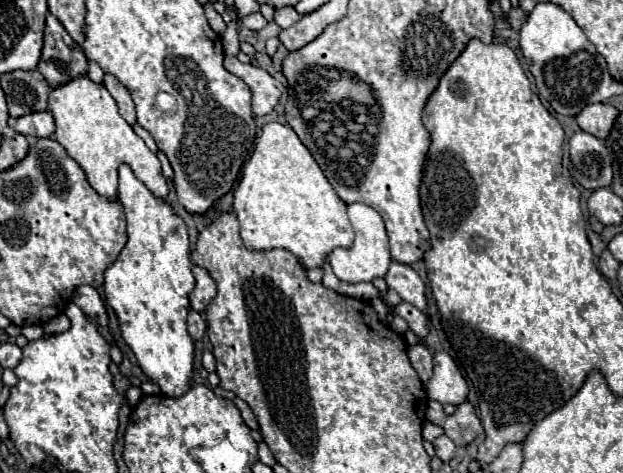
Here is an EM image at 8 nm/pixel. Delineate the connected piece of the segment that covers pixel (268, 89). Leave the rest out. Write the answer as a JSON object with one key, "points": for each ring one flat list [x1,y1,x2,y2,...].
{"points":[[236,56,224,58,224,68,242,78,252,90,252,110,256,116,270,114,282,96,282,84,274,80,266,70,254,64,242,64]]}

